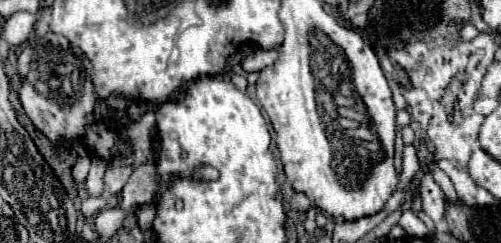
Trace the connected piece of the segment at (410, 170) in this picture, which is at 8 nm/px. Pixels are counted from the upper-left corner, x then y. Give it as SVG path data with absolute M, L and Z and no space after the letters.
M409 144L405 146L405 152L403 152L403 172L401 172L401 182L399 182L399 188L405 186L407 180L411 180L419 170L419 160L417 160L417 152L415 152L415 146Z

